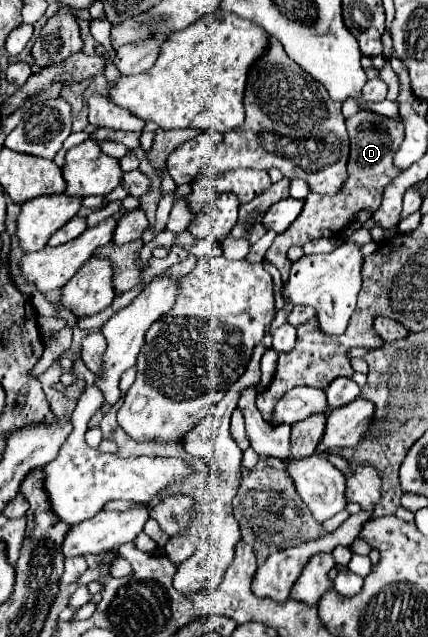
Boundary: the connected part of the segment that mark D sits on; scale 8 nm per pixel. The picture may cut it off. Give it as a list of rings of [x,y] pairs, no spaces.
[[[361,111],[353,117],[347,119],[347,133],[351,139],[351,153],[349,153],[349,163],[347,163],[347,181],[341,187],[341,191],[333,197],[327,195],[315,195],[315,197],[307,197],[301,215],[291,223],[291,227],[277,235],[273,245],[269,247],[265,259],[271,261],[281,277],[283,283],[289,279],[289,269],[291,269],[291,261],[287,259],[287,251],[293,245],[303,247],[305,243],[313,241],[313,239],[321,239],[321,237],[339,237],[345,231],[345,225],[349,225],[349,221],[353,219],[353,213],[365,211],[365,209],[379,209],[381,201],[383,201],[383,191],[385,187],[401,175],[401,169],[393,163],[393,157],[397,153],[397,149],[401,147],[401,141],[405,139],[405,121],[401,115],[397,117],[381,117],[373,111]]]

